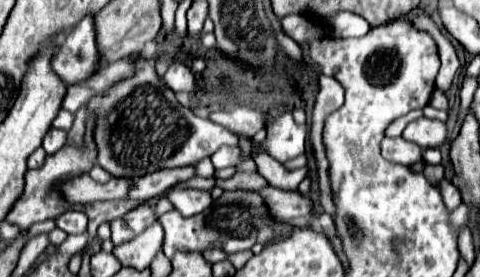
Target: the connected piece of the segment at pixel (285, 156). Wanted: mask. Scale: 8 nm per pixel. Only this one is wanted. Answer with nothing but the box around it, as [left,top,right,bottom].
[258,112,306,164]

